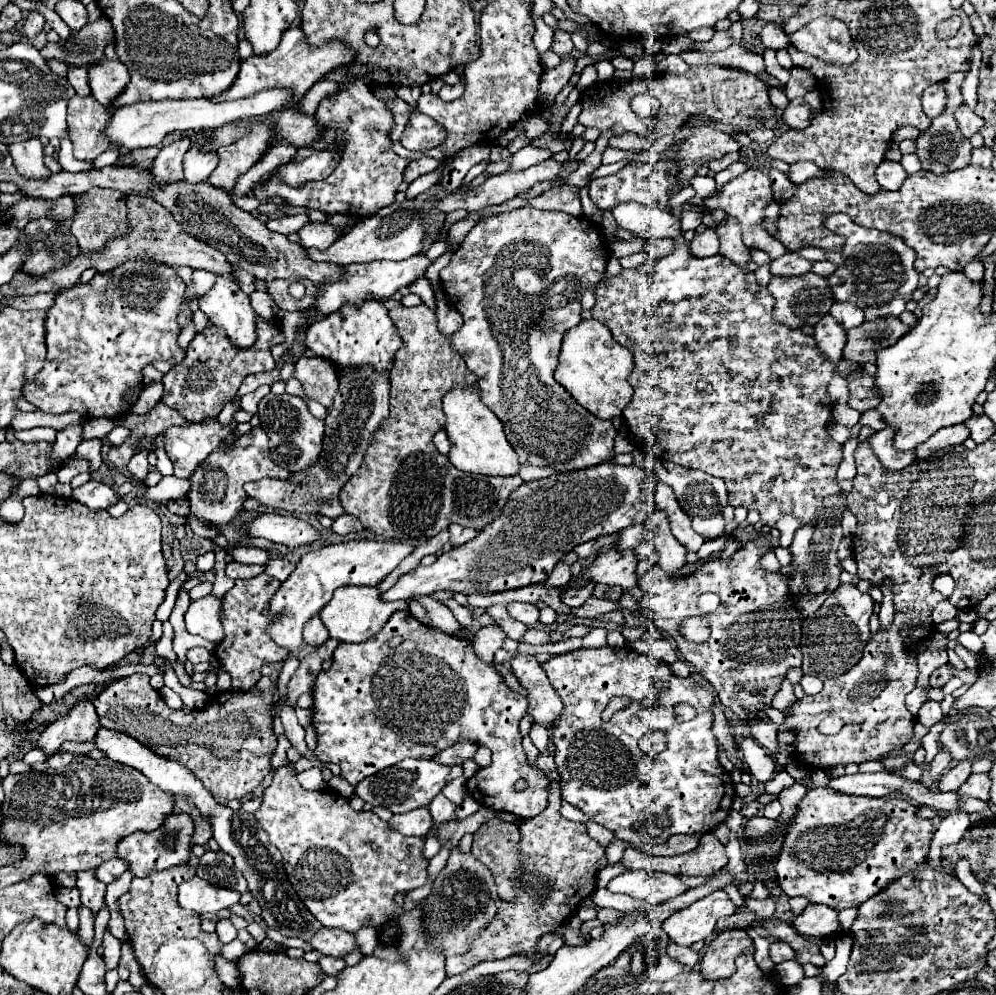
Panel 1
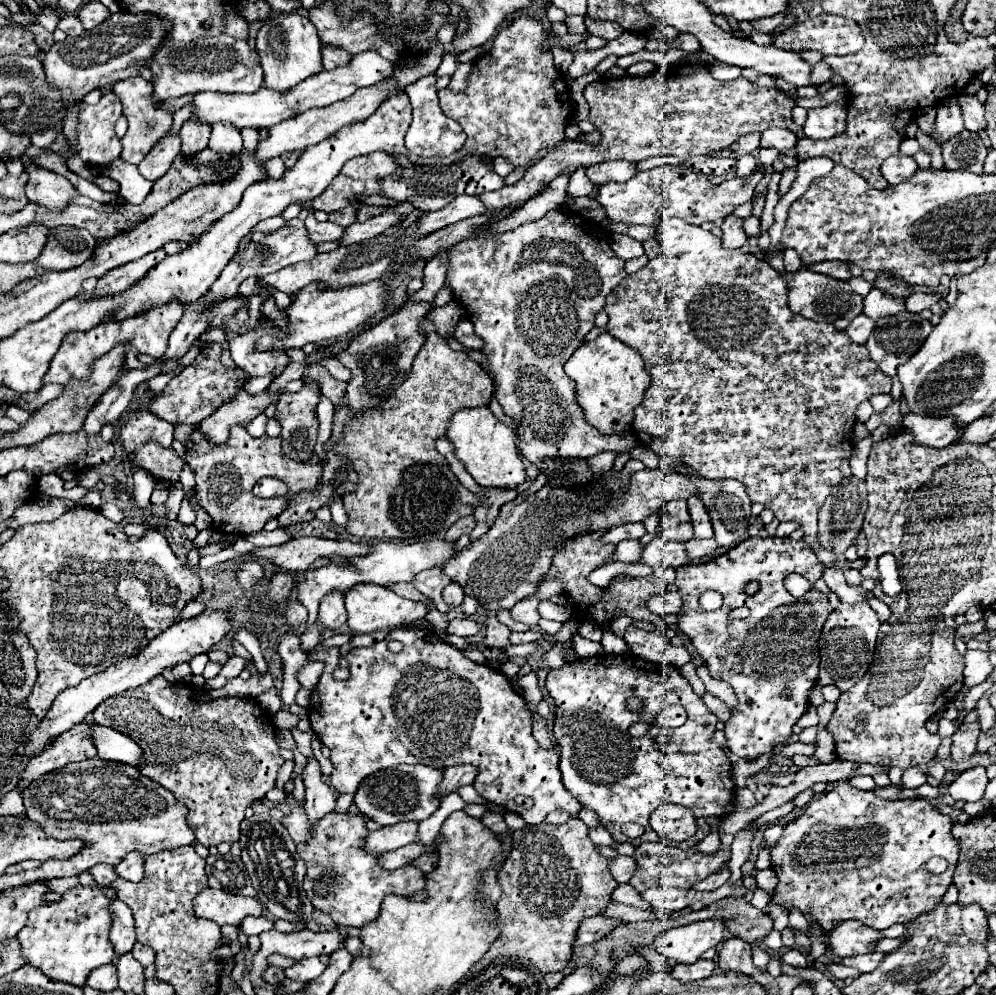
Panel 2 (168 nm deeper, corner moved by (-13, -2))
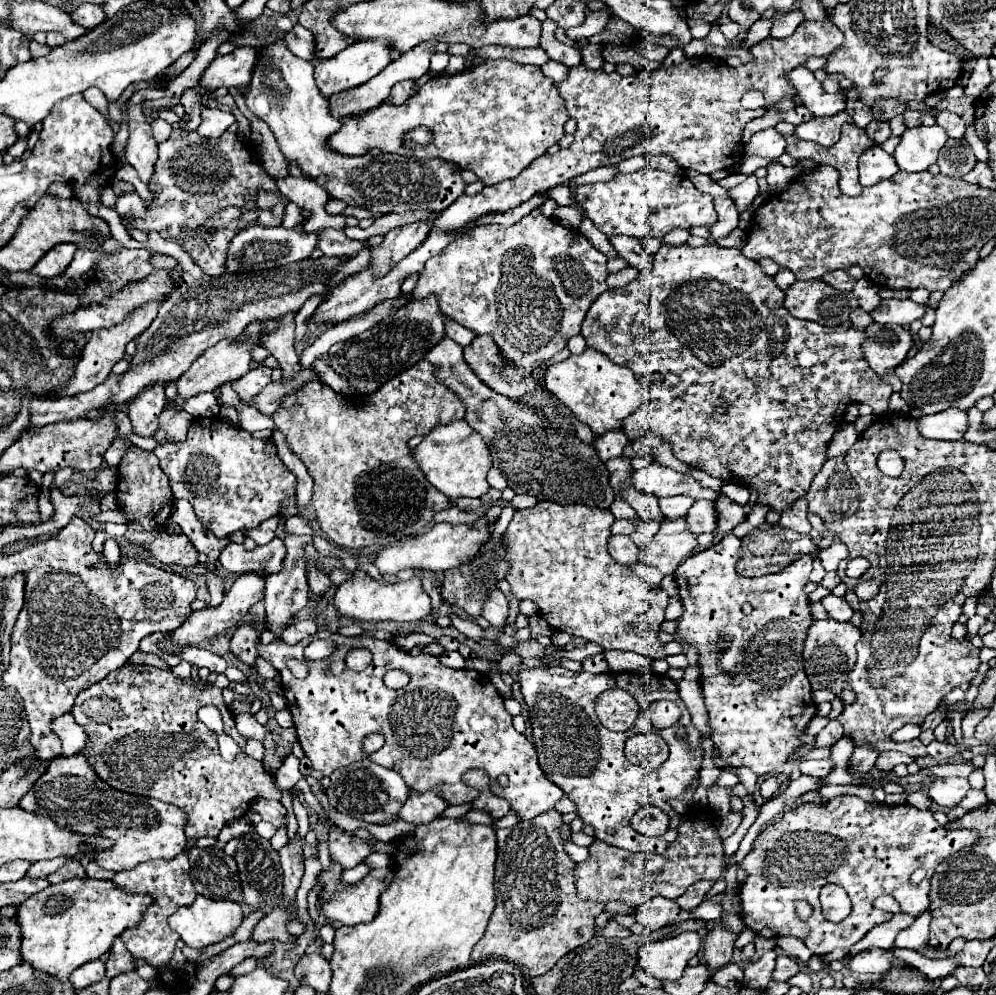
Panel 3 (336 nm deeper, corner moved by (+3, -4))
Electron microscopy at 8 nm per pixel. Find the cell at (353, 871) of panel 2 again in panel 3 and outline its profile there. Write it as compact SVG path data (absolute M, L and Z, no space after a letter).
M332 860L330 868L322 870L316 878L316 882L322 886L322 892L318 896L318 910L328 922L342 922L348 926L370 922L376 916L378 898L390 886L392 878L394 878L394 873L391 868L378 868L372 869L368 876L359 882L344 884L344 882L340 882L340 864Z

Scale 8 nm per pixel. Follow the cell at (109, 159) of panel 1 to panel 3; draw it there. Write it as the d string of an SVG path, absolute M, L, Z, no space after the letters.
M146 88L146 90L136 90L124 104L126 114L128 114L128 132L130 138L124 148L124 160L134 166L142 178L142 182L148 184L152 172L154 172L154 162L158 158L158 146L152 136L152 128L146 122L140 104L146 98L164 98L164 88Z

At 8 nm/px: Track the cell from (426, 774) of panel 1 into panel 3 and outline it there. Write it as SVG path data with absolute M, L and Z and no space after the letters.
M364 760L356 762L354 766L334 770L330 776L330 786L326 788L326 796L328 802L346 816L372 824L392 824L400 820L400 808L410 796L410 786L396 770L388 770Z

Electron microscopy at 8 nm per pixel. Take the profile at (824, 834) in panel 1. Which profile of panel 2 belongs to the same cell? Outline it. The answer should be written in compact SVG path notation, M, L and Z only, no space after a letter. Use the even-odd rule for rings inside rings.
M842 782L832 792L816 796L796 820L784 826L780 840L770 850L772 870L778 876L772 904L786 910L800 910L810 922L816 922L824 934L844 920L858 920L868 928L884 930L896 922L910 922L916 916L932 912L952 884L960 846L952 836L952 818L940 814L926 798L884 800L874 792L864 792ZM932 856L946 858L950 876L934 876L924 866Z

